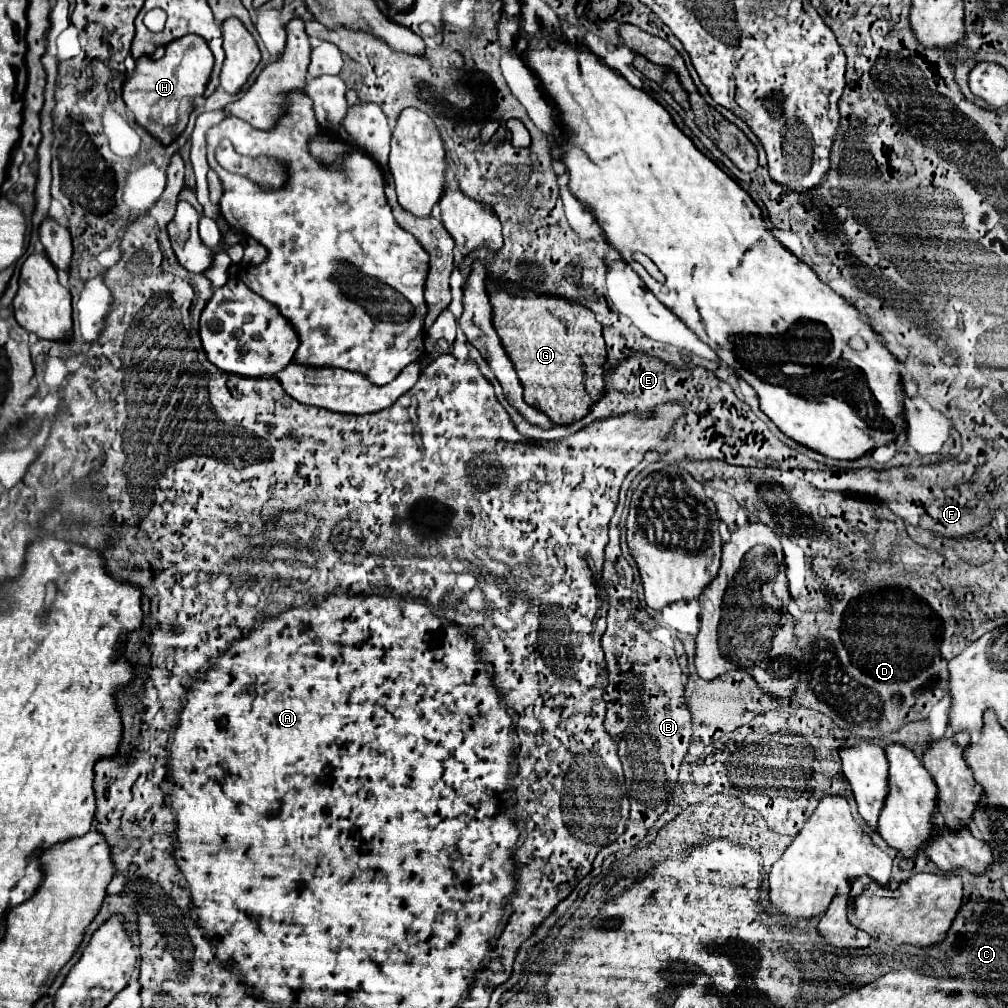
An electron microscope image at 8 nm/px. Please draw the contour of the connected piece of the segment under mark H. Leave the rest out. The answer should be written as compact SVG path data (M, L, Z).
M184 35L164 45L162 59L142 55L136 61L134 73L128 73L122 81L122 99L138 125L162 143L168 143L184 131L188 115L194 109L194 97L204 93L212 65L214 57L208 43L200 35Z

